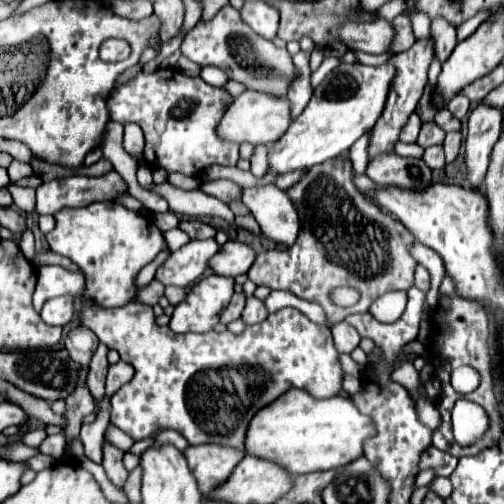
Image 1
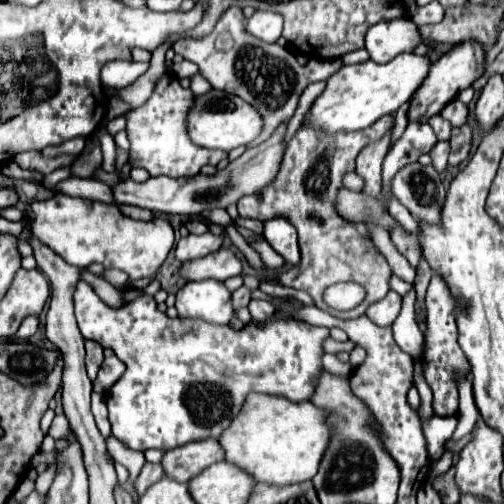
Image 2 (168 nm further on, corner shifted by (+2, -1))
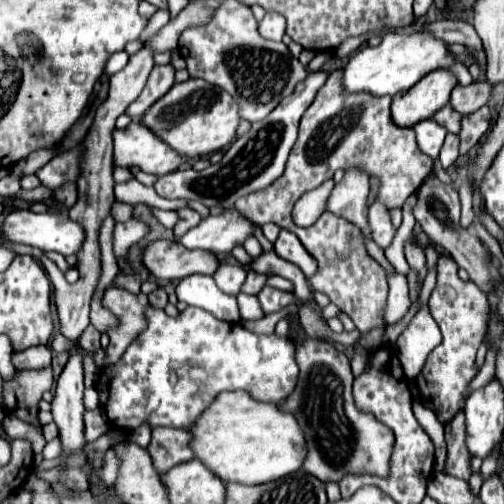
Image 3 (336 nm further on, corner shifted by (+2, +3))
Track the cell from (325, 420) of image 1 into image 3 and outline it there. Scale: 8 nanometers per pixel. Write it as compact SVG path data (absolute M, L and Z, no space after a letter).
M244 390L222 392L198 418L192 432L194 456L226 484L266 484L298 472L306 460L306 438L296 416L282 412L278 404L258 402Z

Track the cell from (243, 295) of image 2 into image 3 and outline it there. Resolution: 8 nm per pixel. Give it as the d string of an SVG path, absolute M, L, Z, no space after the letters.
M248 270L246 282L244 282L244 286L242 286L240 292L242 292L242 294L258 294L258 292L262 290L264 282L266 282L266 276L264 276L264 274L258 274L258 272L254 272L254 270Z

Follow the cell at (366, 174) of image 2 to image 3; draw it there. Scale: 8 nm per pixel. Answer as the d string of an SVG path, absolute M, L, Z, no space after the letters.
M350 168L346 170L340 184L330 194L328 210L336 216L342 216L356 224L362 234L370 240L370 224L368 224L368 182L370 176L362 168Z

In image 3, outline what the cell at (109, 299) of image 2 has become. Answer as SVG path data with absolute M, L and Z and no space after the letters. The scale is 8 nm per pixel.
M108 288L104 292L102 302L104 302L104 308L108 308L120 320L118 330L108 332L110 346L106 348L104 368L110 368L112 364L116 364L122 358L130 340L134 340L134 336L138 332L142 332L142 328L146 328L146 320L142 318L142 312L148 302L148 296L142 292L130 294L120 288Z

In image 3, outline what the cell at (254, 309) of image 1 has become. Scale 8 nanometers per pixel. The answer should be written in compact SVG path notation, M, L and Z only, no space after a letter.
M264 286L258 292L256 298L258 298L264 314L272 314L272 312L278 312L278 310L294 304L292 292L282 292L282 290L276 290L276 288L270 288L270 286Z

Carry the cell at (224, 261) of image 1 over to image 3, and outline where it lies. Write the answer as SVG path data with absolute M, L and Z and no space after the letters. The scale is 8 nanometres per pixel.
M156 240L144 252L146 268L162 280L182 280L192 274L208 274L212 276L220 260L214 252L198 252L186 250L178 246L178 242Z

